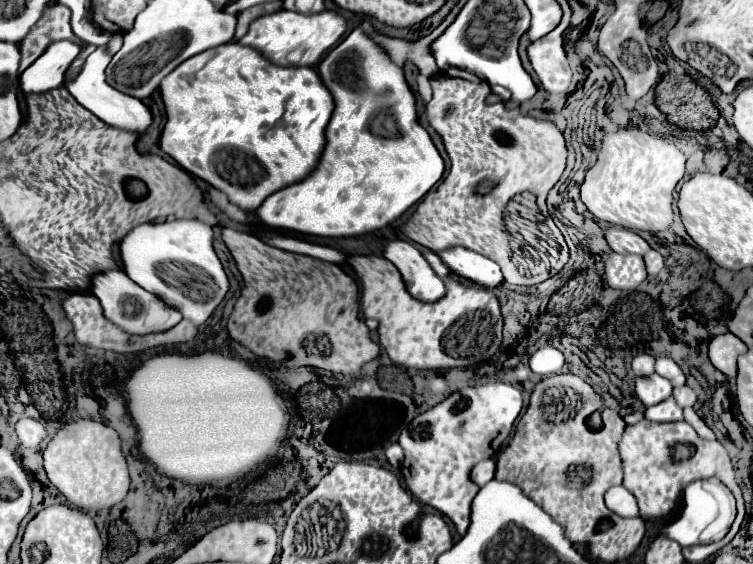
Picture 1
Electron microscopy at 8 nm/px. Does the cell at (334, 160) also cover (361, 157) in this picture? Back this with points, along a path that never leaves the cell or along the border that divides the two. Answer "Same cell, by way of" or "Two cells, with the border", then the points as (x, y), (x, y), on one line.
Same cell, by way of (347, 157)

